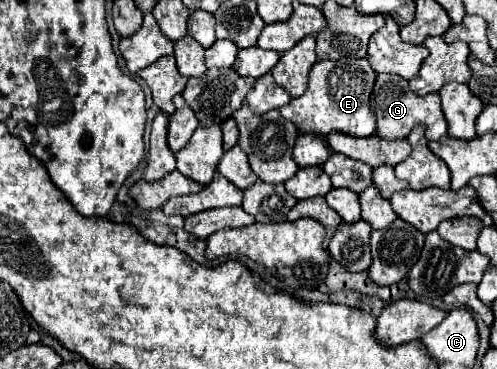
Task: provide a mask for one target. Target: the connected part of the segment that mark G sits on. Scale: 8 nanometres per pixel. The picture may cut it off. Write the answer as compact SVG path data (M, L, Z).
M377 74L373 92L371 92L371 112L377 116L377 128L375 134L385 140L401 140L407 138L413 126L423 124L425 126L425 138L427 140L439 140L447 134L447 120L441 112L441 100L437 94L417 96L411 92L409 82L397 74Z

